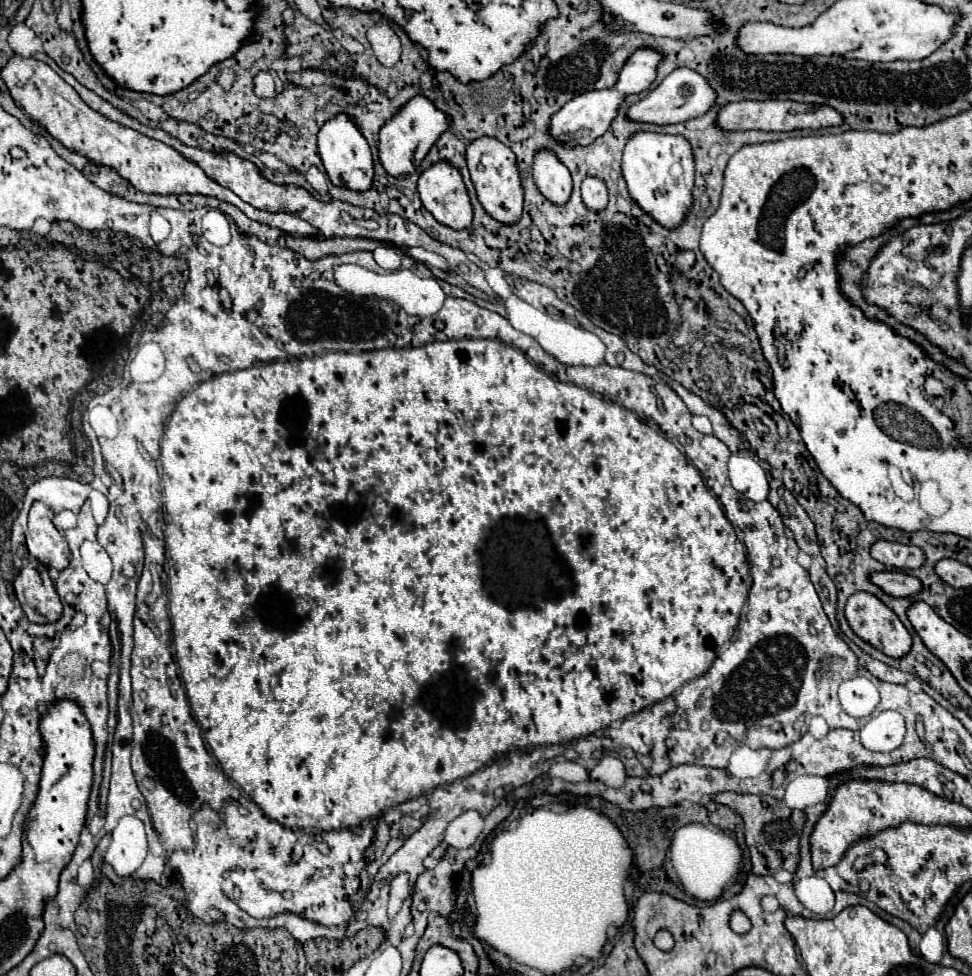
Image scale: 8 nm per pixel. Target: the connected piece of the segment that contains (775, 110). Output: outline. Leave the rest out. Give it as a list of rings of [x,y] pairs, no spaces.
[[[741,100],[741,102],[725,104],[717,114],[717,126],[721,126],[721,130],[727,130],[727,132],[737,132],[737,130],[789,132],[789,130],[801,130],[801,128],[817,130],[817,128],[827,128],[827,126],[837,126],[841,122],[843,122],[841,114],[829,106],[811,108],[809,104],[799,104],[791,100],[765,100],[765,102]]]

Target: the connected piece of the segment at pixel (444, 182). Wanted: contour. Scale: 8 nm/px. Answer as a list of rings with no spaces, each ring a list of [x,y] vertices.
[[[439,162],[439,164],[433,164],[431,168],[427,168],[421,176],[419,176],[419,198],[425,206],[425,210],[441,224],[453,228],[453,230],[465,230],[471,226],[471,220],[473,220],[473,208],[471,208],[471,202],[469,202],[469,196],[467,196],[467,190],[465,190],[465,184],[461,180],[461,174],[457,168],[453,168],[451,164],[447,162]]]

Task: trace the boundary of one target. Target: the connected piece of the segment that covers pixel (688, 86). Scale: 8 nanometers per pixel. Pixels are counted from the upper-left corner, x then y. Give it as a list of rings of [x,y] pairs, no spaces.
[[[677,68],[653,92],[649,92],[643,100],[635,102],[629,108],[629,118],[633,118],[633,122],[647,122],[647,124],[667,126],[667,124],[685,122],[685,120],[691,120],[695,116],[705,114],[713,106],[713,102],[715,102],[715,92],[705,82],[703,76],[699,76],[691,68]]]

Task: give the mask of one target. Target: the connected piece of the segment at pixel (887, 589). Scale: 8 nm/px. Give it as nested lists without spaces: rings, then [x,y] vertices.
[[[873,572],[869,580],[879,586],[885,594],[895,598],[907,598],[921,590],[921,582],[905,572]]]

